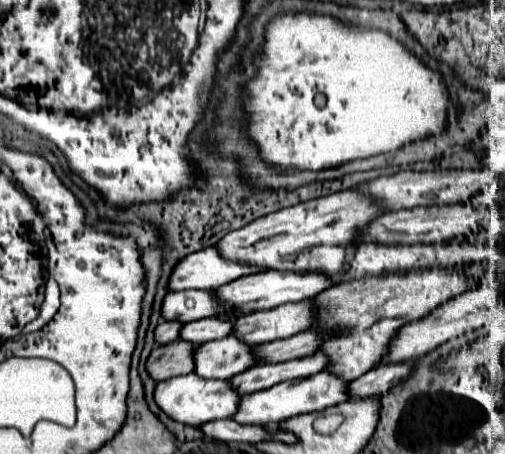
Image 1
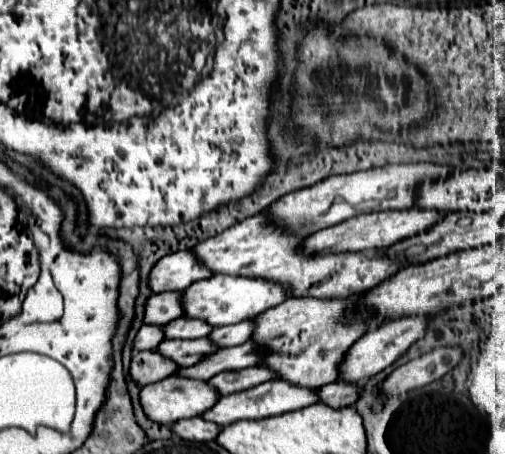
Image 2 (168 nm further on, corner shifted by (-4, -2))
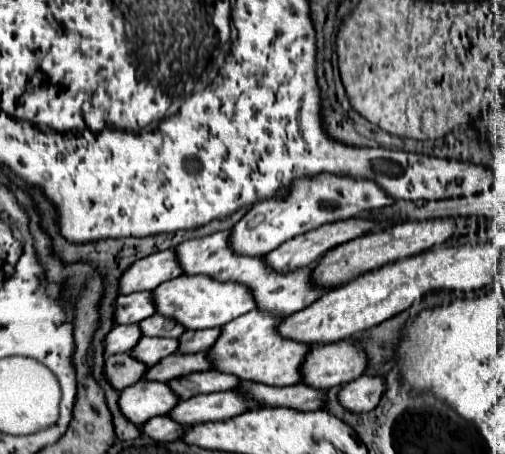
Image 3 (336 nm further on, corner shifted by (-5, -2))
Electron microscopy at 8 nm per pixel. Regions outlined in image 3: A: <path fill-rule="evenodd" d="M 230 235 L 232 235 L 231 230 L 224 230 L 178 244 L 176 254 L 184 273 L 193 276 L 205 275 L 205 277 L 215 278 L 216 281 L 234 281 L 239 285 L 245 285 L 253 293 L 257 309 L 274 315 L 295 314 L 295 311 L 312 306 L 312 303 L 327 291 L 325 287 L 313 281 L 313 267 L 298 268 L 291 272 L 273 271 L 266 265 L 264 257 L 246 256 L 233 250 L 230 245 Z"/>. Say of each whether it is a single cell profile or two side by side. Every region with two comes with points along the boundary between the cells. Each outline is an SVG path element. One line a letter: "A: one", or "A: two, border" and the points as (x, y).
A: one

